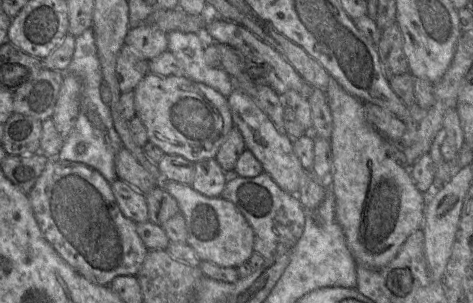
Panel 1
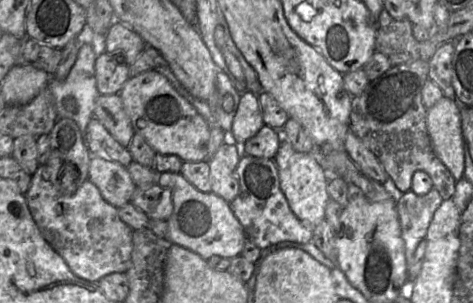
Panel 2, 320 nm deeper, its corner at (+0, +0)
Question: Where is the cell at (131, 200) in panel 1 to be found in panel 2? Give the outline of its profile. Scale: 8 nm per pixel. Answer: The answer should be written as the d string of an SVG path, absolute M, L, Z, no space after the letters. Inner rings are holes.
M91 157L88 179L99 189L104 200L116 208L120 208L129 203L136 188L125 166L102 157Z

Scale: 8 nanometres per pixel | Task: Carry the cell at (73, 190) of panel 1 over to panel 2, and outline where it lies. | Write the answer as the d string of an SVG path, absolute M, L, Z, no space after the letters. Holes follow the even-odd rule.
M39 165L31 176L31 183L25 197L32 218L42 236L76 276L90 282L98 282L108 274L128 270L131 265L134 230L120 219L118 208L105 201L99 189L89 179L85 180L75 193L65 195L60 191L57 183L55 168Z

